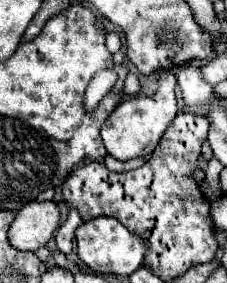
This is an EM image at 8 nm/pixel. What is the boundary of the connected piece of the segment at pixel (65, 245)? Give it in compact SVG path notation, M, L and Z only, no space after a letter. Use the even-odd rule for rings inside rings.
M70 209L70 215L68 219L60 225L58 233L56 233L56 247L62 251L62 253L70 253L72 251L72 239L74 239L74 231L82 225L80 217L78 217L78 211L76 209Z

